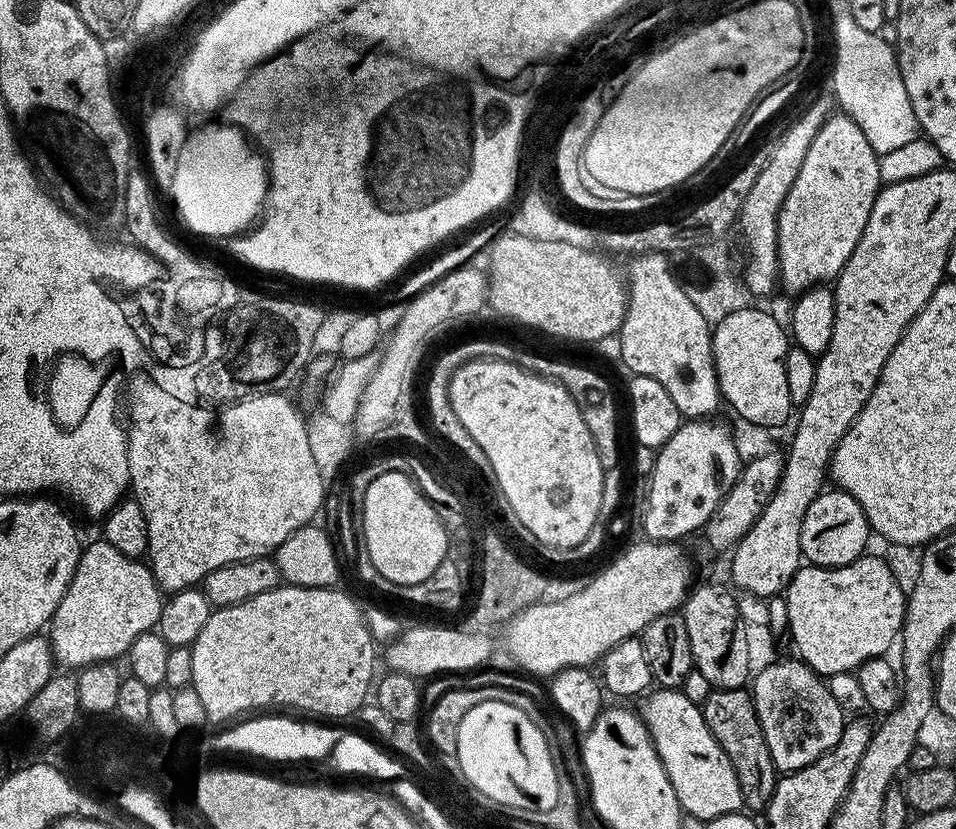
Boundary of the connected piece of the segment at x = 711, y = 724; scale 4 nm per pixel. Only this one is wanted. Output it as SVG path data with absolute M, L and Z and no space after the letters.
M741 689L712 690L708 693L709 696L702 700L702 711L708 729L732 763L732 769L735 770L740 783L740 793L744 795L744 804L747 807L763 809L772 795L773 788L776 787L778 776L772 766L762 726L756 717L756 708Z

